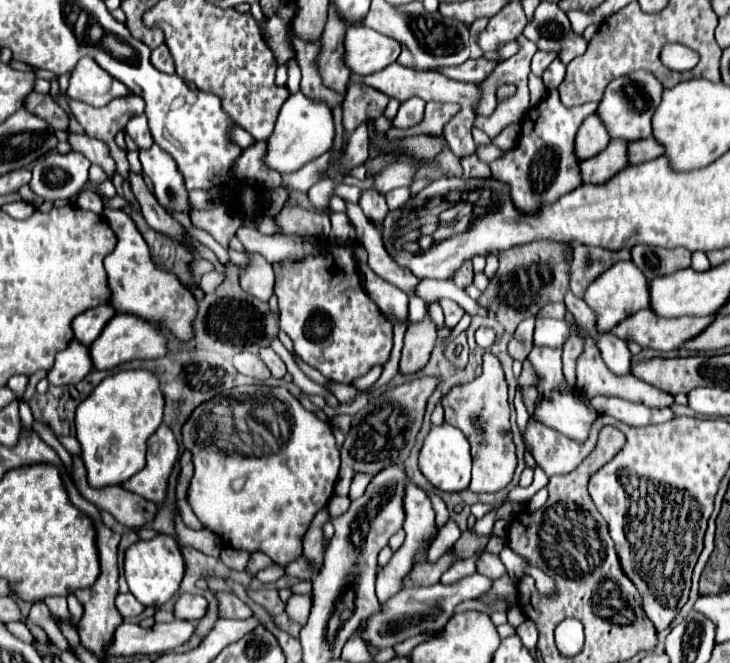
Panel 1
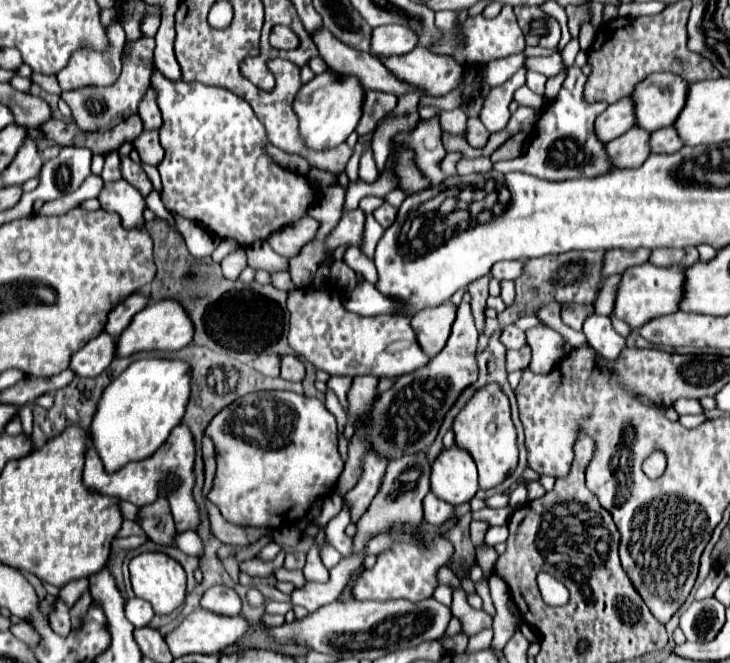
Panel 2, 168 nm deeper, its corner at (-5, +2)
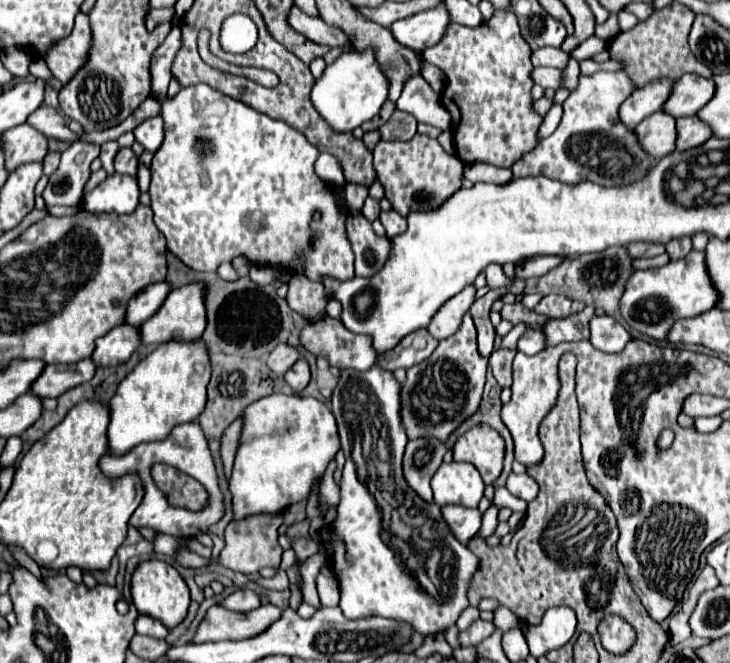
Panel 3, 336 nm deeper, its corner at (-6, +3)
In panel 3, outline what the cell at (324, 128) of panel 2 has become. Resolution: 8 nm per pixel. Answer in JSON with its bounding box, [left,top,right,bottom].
[312,49,390,131]

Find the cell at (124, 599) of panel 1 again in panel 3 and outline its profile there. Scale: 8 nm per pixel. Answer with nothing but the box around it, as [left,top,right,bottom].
[136,615,168,639]

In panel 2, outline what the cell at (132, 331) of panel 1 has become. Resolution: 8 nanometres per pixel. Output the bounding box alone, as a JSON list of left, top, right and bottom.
[115,300,193,358]

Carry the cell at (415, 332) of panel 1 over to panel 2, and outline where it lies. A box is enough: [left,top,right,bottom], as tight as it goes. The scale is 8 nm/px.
[411,302,457,358]

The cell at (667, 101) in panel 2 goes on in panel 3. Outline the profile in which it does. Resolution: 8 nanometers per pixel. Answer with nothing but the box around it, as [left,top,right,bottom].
[664,75,714,117]

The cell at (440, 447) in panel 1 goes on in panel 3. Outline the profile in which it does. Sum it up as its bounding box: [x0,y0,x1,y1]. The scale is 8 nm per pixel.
[432,463,484,507]

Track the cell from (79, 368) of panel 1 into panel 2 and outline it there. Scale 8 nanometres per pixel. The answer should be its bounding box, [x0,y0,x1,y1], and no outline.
[71,332,115,378]

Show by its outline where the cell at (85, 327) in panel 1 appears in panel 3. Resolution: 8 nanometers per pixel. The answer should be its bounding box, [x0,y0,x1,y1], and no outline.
[126,281,172,327]

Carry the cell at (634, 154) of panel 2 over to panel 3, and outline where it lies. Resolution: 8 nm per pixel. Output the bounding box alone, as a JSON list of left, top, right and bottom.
[634,111,676,159]

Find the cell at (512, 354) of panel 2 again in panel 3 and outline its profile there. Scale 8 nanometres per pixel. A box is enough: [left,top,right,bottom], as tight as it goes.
[488,349,514,389]

